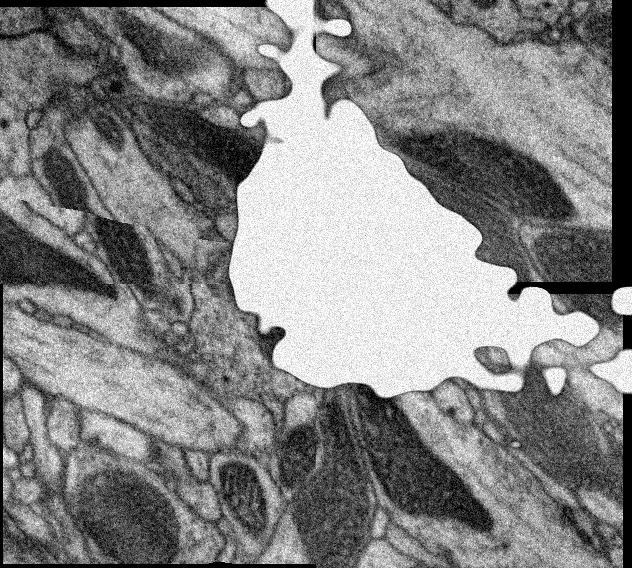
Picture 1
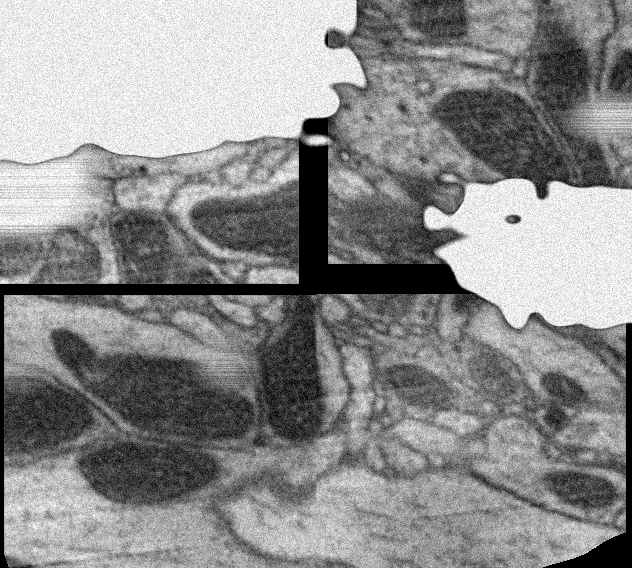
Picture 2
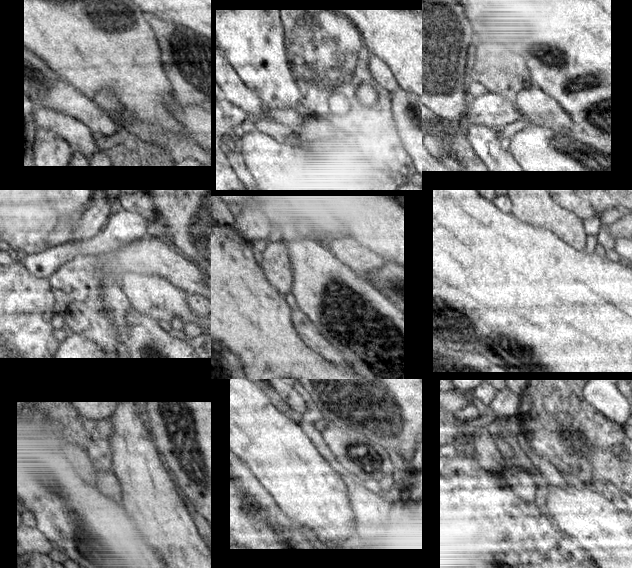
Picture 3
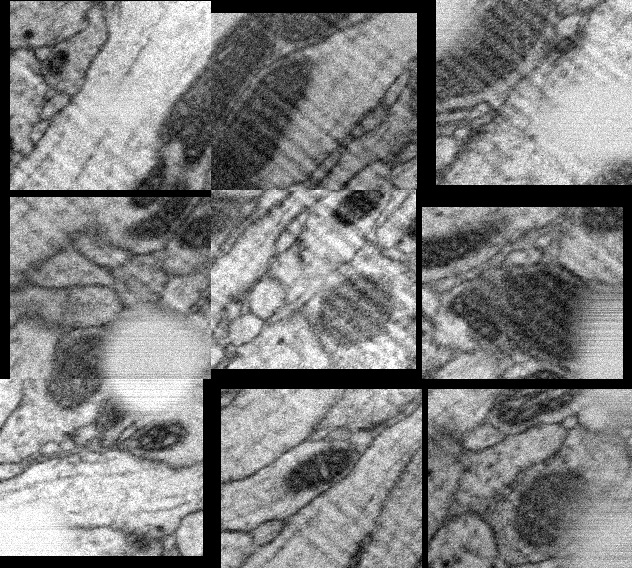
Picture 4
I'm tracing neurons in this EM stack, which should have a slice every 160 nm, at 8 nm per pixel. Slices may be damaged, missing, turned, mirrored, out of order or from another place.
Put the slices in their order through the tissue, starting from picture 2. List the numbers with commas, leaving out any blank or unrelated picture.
2, 1, 4, 3

